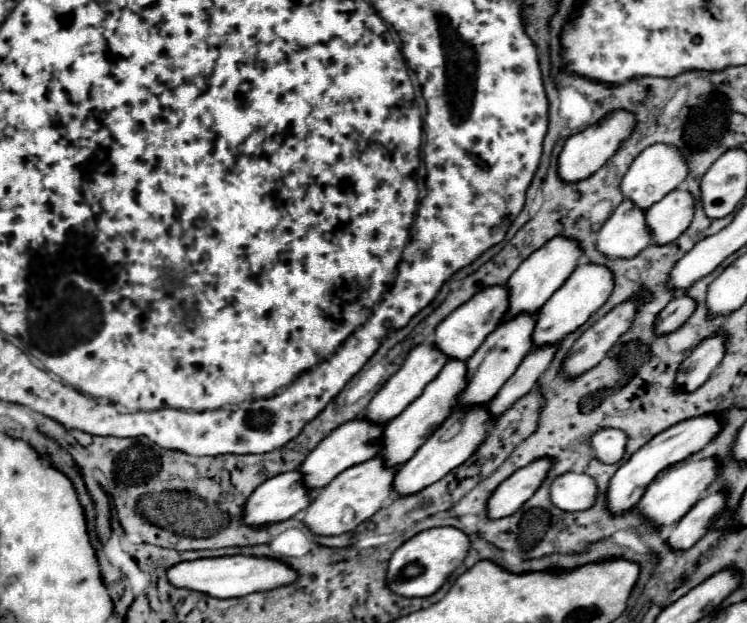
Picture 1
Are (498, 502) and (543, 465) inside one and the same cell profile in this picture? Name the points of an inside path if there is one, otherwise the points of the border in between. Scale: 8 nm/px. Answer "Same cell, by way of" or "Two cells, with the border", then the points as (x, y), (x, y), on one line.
Same cell, by way of (520, 483)

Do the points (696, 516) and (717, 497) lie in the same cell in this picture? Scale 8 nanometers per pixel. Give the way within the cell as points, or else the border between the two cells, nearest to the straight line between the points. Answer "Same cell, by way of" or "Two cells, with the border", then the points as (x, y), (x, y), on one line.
Same cell, by way of (706, 508)

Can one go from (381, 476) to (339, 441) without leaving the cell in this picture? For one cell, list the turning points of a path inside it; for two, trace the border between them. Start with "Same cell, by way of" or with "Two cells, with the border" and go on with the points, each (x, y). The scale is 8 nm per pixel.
Two cells, with the border (311, 493), (326, 487), (337, 475), (343, 473), (345, 469), (365, 463), (365, 461), (369, 461), (369, 459), (377, 456)

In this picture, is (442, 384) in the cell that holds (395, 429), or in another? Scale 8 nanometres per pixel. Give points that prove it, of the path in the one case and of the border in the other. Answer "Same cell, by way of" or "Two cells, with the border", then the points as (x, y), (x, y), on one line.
Same cell, by way of (419, 408)

